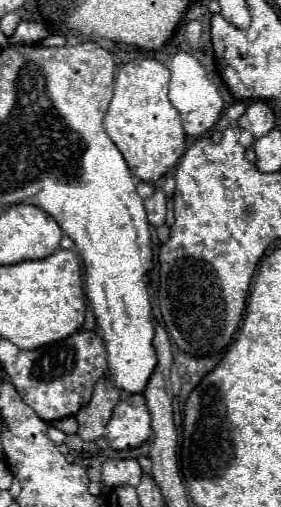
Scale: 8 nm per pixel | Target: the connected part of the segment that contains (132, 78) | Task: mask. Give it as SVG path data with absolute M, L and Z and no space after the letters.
M136 58L126 62L118 76L114 75L114 96L104 116L104 128L124 156L128 170L144 182L164 176L172 166L176 166L184 152L186 132L182 128L180 112L166 96L168 82L170 70L158 60Z

